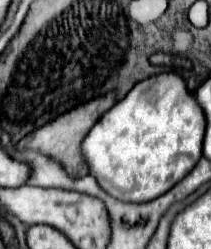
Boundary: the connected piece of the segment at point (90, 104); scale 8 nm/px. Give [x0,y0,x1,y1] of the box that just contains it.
[17,91,117,177]

